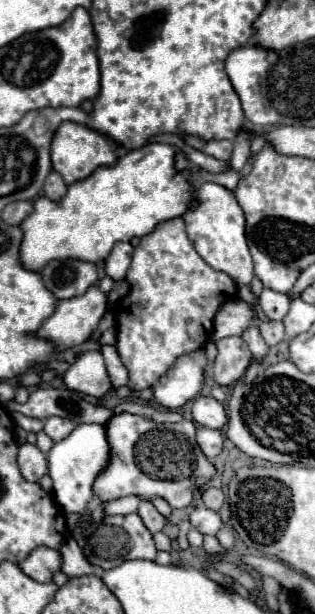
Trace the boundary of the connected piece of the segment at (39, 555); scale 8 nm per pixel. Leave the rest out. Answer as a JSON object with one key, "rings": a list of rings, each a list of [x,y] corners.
{"rings":[[[37,547],[25,561],[19,563],[23,573],[27,573],[31,579],[39,583],[49,583],[53,579],[53,573],[61,569],[63,557],[57,549],[49,547]]]}

